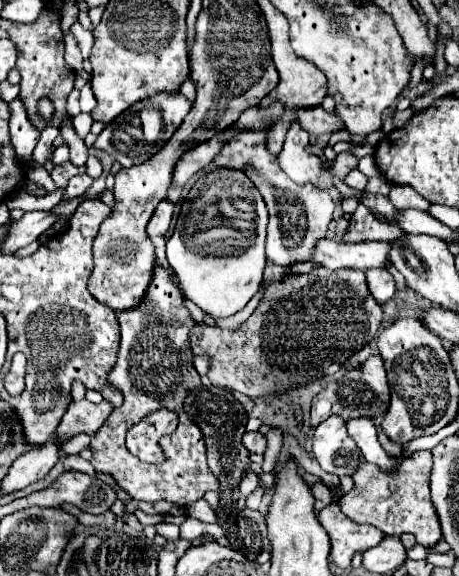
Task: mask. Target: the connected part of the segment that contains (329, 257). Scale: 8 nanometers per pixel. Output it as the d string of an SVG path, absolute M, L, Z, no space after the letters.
M325 237L315 245L315 253L311 255L309 261L319 263L333 271L343 267L355 267L361 271L373 267L385 269L390 247L390 244L384 241L341 243Z

